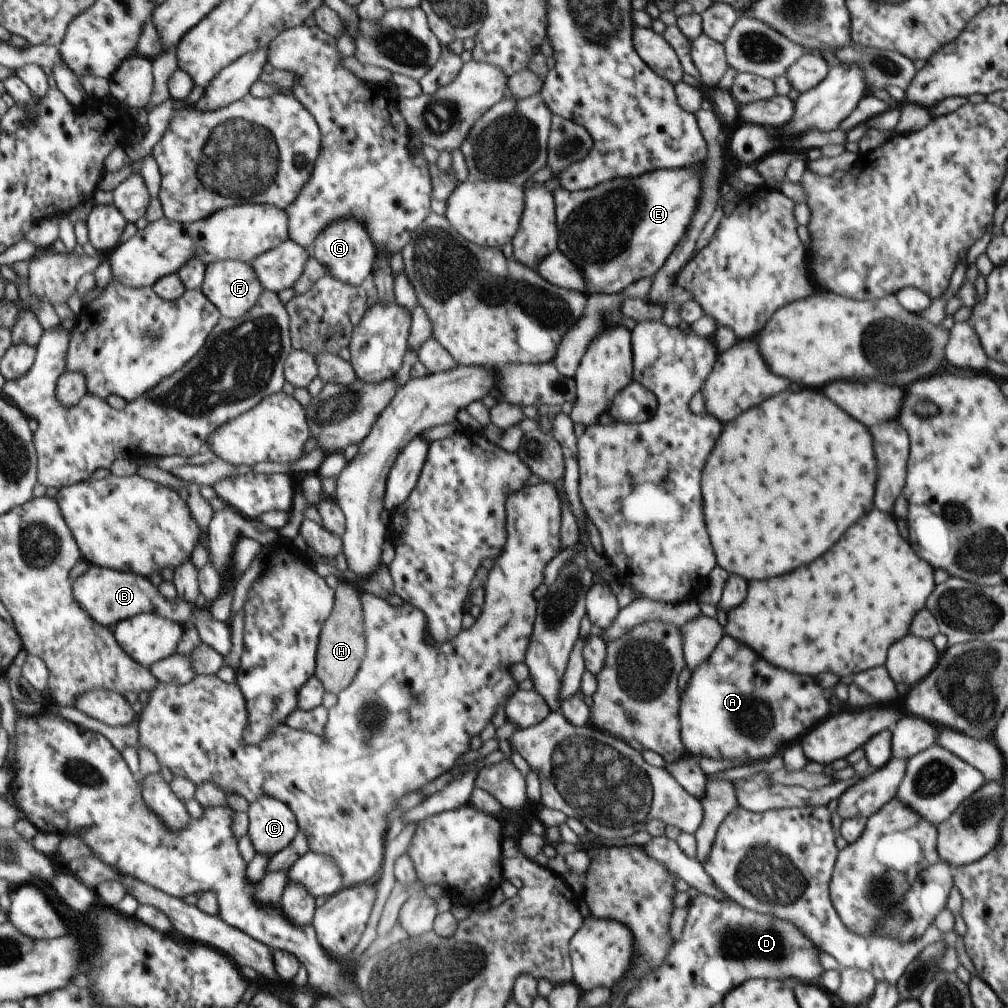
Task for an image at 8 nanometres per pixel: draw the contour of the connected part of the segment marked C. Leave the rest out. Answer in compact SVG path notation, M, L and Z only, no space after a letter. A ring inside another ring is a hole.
M262 796L250 808L249 835L260 854L272 858L298 838L301 824L297 814L282 799Z

